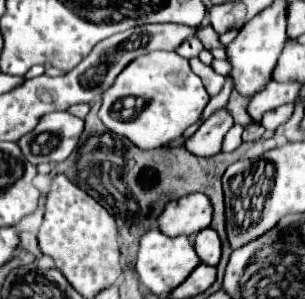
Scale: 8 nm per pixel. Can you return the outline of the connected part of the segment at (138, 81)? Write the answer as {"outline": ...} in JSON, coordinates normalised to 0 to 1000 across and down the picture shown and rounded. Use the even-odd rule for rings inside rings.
{"outline":[[[498,171],[426,204],[426,217],[413,217],[413,231],[380,258],[374,284],[334,318],[328,398],[367,445],[426,465],[459,498],[505,498],[590,465],[623,418],[656,405],[682,338],[689,318],[656,258],[623,231],[616,197],[584,177]],[[413,324],[446,331],[446,371],[367,378],[367,351]]]}

